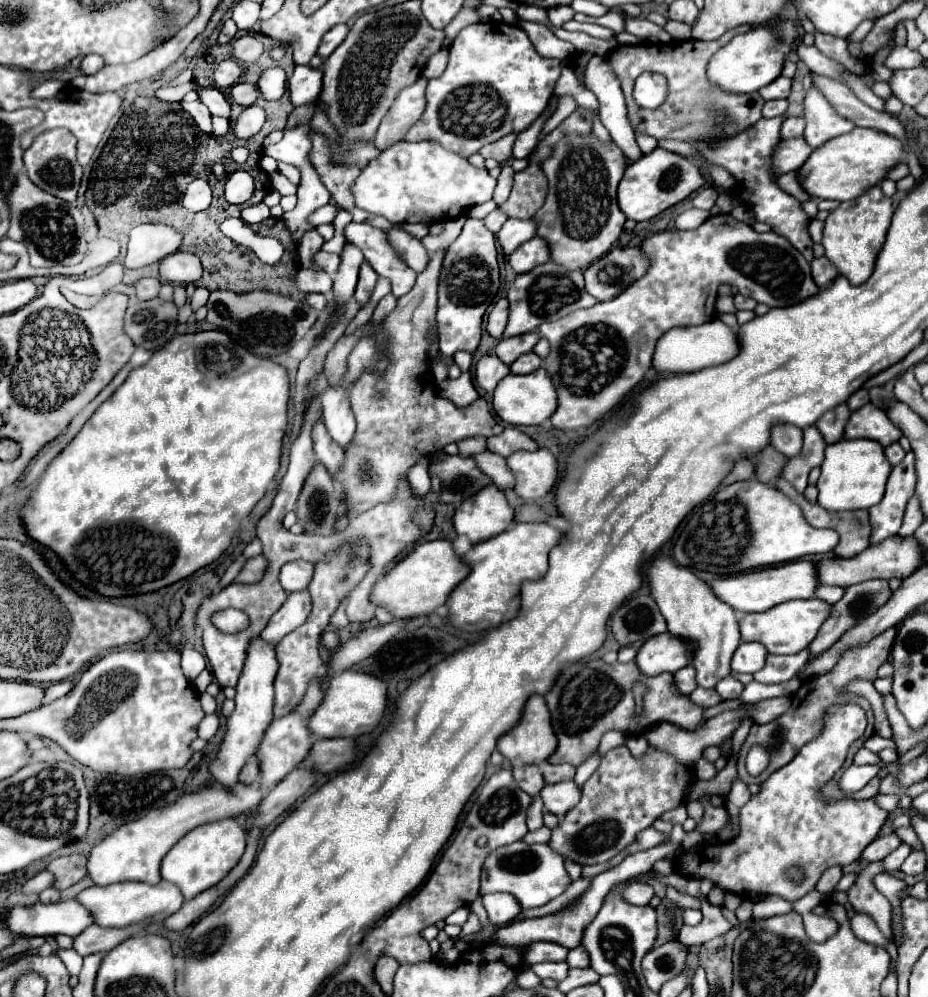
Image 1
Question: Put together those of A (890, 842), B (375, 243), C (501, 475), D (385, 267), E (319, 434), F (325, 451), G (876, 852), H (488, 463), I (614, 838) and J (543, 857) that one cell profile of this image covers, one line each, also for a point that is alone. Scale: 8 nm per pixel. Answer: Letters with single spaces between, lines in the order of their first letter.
A G
B D
C H
E F
I
J

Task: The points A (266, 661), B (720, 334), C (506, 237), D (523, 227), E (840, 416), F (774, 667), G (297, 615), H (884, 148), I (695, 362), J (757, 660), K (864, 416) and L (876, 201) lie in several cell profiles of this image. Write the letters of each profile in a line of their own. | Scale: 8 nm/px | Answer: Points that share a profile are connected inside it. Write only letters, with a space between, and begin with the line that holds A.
A
B I
C D
E
F
G
H
J
K
L

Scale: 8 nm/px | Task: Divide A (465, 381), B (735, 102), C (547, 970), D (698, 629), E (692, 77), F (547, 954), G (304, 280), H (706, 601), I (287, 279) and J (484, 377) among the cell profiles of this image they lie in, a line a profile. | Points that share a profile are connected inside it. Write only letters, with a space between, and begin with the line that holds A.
A
B E
C
D H
F
G
I
J

